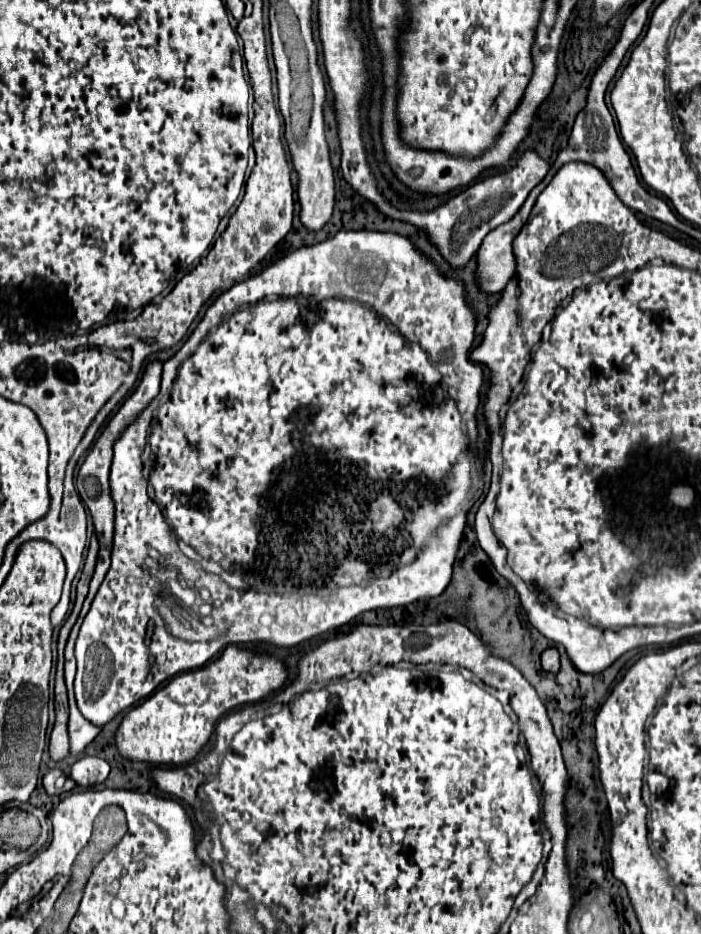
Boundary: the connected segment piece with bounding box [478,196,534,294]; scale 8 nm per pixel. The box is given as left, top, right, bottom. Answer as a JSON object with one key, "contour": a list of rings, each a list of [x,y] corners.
{"contour":[[[534,196],[524,202],[524,208],[518,210],[516,218],[508,220],[504,226],[492,230],[480,250],[478,250],[478,282],[484,292],[500,292],[516,274],[516,258],[512,250],[512,242],[522,230],[530,210],[534,206]]]}

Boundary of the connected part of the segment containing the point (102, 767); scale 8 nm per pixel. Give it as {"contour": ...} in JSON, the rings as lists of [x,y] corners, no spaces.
{"contour":[[[80,756],[70,770],[70,778],[80,786],[94,786],[108,778],[110,764],[102,756]]]}

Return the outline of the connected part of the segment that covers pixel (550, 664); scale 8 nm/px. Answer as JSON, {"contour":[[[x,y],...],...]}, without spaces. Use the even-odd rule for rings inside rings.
{"contour":[[[548,648],[542,652],[542,668],[552,674],[556,674],[560,670],[560,654],[556,648]]]}

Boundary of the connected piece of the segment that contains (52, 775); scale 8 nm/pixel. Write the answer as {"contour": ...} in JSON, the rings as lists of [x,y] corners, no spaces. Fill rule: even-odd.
{"contour":[[[54,768],[54,770],[48,770],[48,772],[44,774],[42,784],[44,784],[44,790],[46,790],[48,794],[60,794],[66,780],[68,780],[68,776],[66,776],[60,768]]]}

